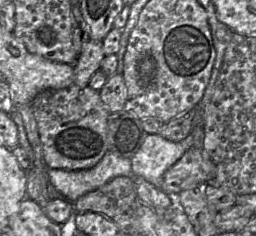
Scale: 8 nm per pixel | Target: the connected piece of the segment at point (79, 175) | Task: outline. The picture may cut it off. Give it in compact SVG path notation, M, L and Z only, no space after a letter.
M108 150L92 168L62 170L49 168L49 182L62 197L74 203L118 176L132 176L131 160Z

